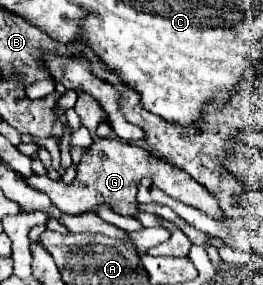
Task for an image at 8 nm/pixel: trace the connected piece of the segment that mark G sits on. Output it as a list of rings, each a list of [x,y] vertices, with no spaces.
[[[95,139],[85,149],[83,157],[77,165],[77,179],[73,185],[67,185],[63,181],[51,181],[45,175],[31,175],[31,177],[25,177],[23,181],[27,181],[29,187],[35,187],[37,191],[47,193],[51,203],[55,203],[55,207],[59,207],[59,211],[67,211],[67,215],[79,215],[83,211],[93,209],[95,205],[109,203],[117,213],[131,217],[137,211],[135,195],[137,195],[137,185],[143,177],[151,177],[153,183],[167,195],[171,195],[183,203],[191,203],[193,207],[209,213],[211,217],[223,217],[223,211],[219,209],[217,199],[207,191],[207,187],[197,183],[189,173],[183,173],[179,167],[173,167],[173,165],[161,161],[159,157],[151,155],[149,151],[145,151],[137,145],[119,141],[119,139]]]

